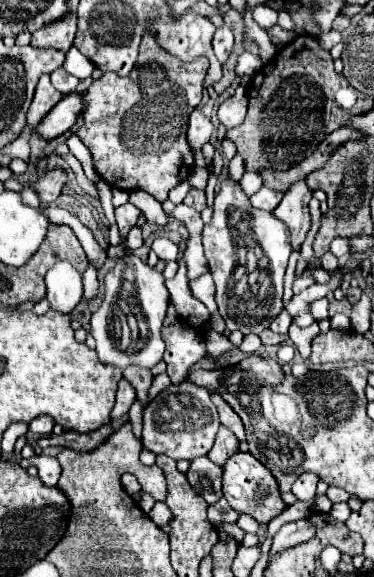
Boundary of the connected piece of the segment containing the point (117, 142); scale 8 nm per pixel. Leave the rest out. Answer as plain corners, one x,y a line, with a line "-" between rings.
150,30
144,32
140,46
140,60
128,76
118,76
114,72
102,74
100,80
94,80
84,92
84,112
82,126
76,128
76,134
92,152
96,172
106,184
122,190
144,190
152,194
158,202
168,198
168,192
182,180
186,180
194,170
192,150
186,142
188,114
202,100
202,80
208,70
208,58
196,58
194,62
182,62
180,58
166,52

